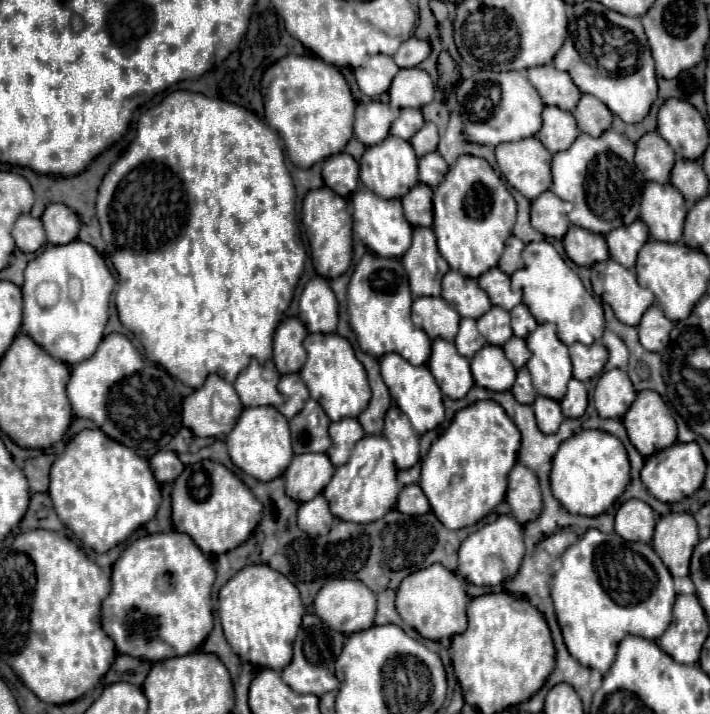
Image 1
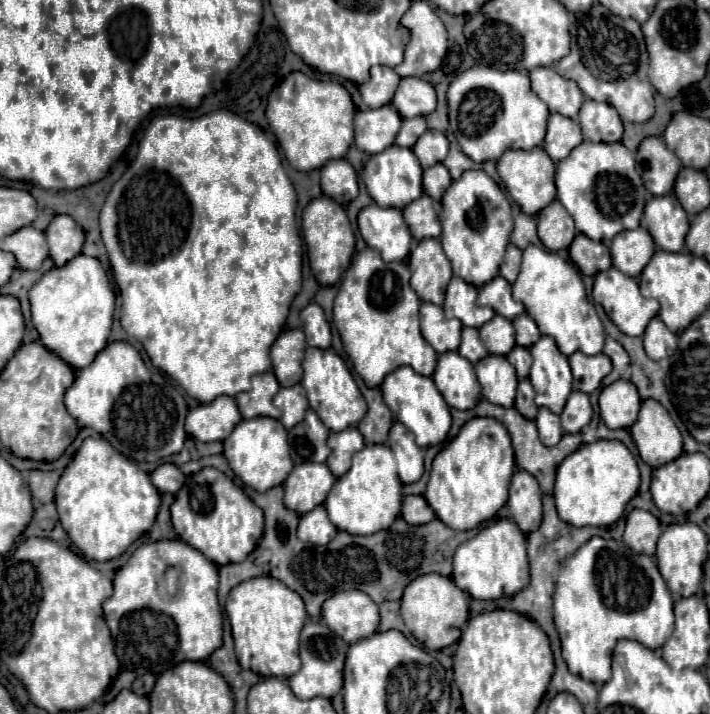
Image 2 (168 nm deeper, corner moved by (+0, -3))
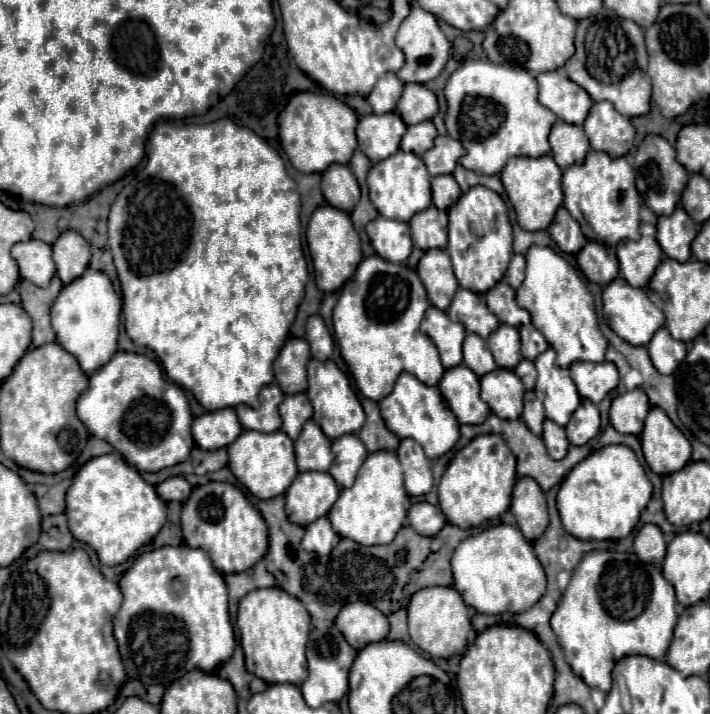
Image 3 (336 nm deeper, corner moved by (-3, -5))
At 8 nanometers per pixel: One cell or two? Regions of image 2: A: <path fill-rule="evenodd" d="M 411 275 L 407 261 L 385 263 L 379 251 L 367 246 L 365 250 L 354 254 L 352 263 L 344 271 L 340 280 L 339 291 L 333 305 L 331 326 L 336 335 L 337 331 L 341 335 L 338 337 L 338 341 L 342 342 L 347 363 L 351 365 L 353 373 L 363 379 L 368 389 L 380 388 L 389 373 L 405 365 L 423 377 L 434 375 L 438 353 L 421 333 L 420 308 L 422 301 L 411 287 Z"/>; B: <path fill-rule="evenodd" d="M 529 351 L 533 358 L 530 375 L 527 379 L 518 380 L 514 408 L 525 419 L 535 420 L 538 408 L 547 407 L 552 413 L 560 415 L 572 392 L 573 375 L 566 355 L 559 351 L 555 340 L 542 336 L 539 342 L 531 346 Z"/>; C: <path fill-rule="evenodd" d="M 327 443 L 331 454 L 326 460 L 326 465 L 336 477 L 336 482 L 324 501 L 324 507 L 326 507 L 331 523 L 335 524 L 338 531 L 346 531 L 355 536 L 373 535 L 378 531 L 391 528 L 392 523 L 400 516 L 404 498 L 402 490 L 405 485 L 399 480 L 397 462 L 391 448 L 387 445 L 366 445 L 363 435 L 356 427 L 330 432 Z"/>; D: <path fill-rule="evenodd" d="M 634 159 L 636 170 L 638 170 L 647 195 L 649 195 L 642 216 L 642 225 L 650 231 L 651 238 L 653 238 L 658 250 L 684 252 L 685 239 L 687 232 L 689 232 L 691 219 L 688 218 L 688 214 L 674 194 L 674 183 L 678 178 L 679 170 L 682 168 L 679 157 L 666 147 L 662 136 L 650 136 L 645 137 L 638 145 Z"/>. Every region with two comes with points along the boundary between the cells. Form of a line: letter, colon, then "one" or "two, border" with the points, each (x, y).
A: one
B: two, border (528, 377), (534, 389), (534, 402), (537, 408)
C: two, border (366, 446), (353, 455), (350, 467), (344, 474), (336, 478)
D: two, border (673, 192), (663, 194), (660, 197), (653, 195), (649, 197)

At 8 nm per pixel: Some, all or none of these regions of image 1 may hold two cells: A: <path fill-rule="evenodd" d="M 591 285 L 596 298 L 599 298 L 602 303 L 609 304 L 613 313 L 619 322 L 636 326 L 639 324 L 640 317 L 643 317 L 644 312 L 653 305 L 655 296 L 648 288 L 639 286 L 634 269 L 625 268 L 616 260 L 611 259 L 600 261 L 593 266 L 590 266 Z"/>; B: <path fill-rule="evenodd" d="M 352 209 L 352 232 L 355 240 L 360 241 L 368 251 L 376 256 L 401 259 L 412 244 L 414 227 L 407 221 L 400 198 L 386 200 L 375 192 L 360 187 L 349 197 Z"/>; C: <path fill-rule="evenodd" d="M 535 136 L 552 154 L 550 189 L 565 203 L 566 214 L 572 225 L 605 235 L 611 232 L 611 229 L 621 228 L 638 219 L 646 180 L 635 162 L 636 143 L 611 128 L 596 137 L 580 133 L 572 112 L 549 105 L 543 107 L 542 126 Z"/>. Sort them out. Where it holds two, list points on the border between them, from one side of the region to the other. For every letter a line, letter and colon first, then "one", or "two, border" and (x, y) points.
A: one
B: one
C: two, border (580, 133), (568, 147), (552, 154)

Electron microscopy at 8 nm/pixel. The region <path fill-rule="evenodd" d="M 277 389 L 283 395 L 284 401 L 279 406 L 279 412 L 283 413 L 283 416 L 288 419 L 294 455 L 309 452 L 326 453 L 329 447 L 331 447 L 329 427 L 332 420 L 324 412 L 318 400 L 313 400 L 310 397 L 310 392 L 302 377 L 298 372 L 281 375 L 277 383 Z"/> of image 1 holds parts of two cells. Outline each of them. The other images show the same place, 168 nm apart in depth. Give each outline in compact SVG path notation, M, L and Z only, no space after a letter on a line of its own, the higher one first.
M298 372L281 375L277 389L284 399L283 404L279 406L279 412L287 419L296 416L310 398L310 392Z
M307 399L296 416L288 419L294 455L299 453L322 452L331 447L329 433L332 420L324 412L318 400Z

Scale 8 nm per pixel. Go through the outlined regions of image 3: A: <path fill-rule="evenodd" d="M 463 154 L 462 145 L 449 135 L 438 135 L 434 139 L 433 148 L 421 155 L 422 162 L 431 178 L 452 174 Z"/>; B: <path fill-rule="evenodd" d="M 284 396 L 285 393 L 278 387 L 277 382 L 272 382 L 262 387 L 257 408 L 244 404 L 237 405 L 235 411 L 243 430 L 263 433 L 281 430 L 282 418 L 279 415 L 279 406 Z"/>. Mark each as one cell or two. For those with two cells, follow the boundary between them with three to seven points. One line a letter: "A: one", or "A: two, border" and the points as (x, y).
A: one
B: one

